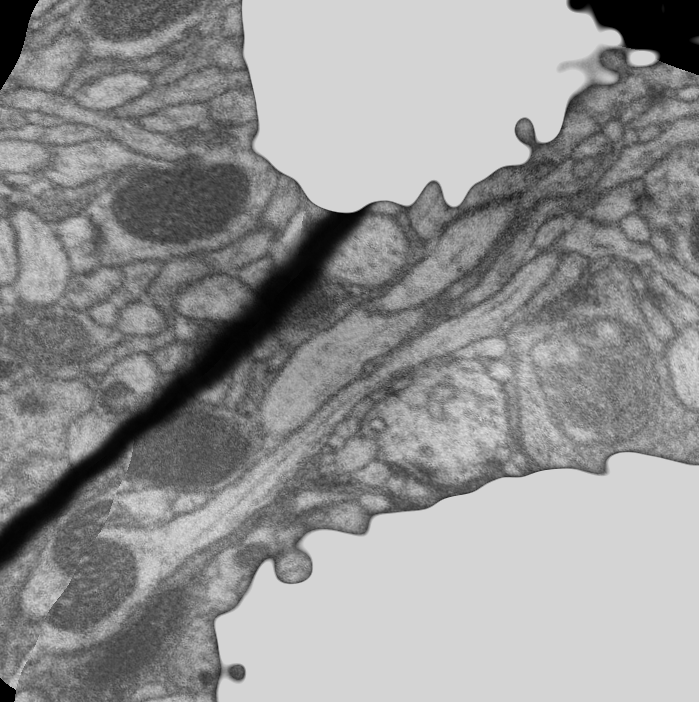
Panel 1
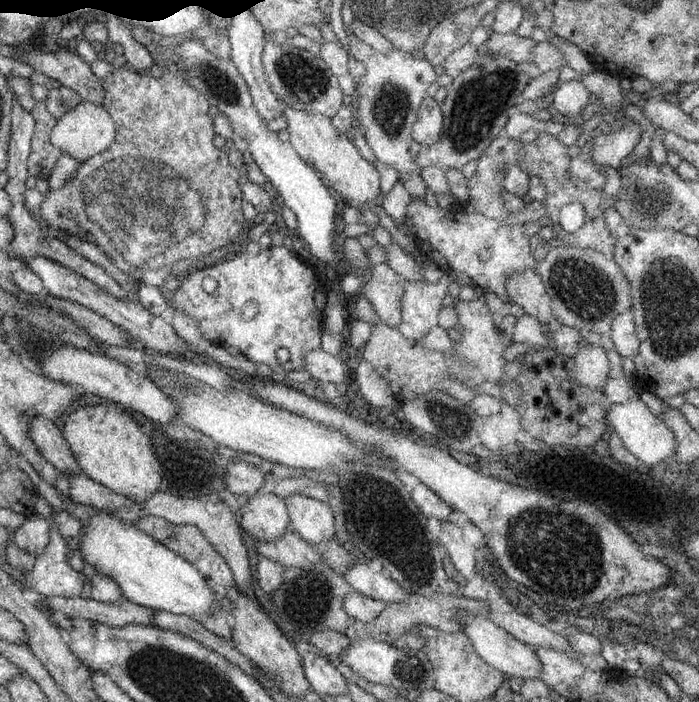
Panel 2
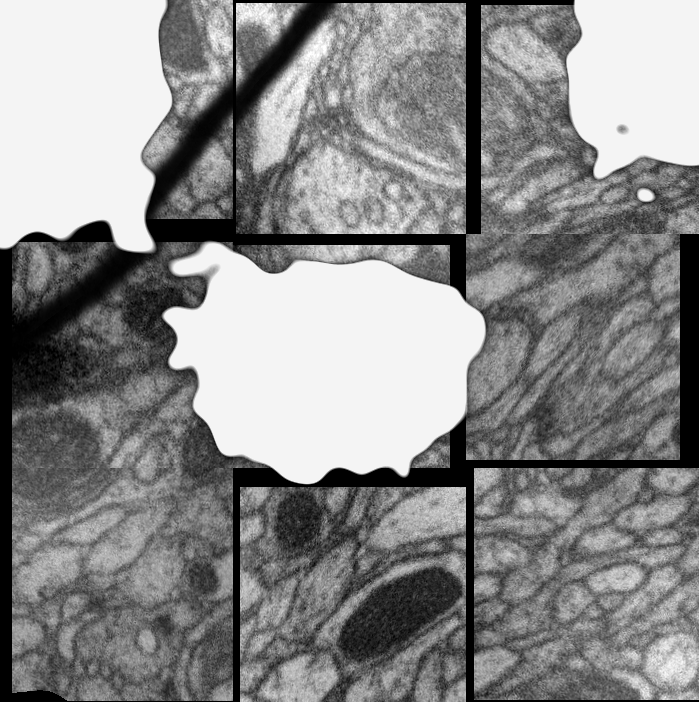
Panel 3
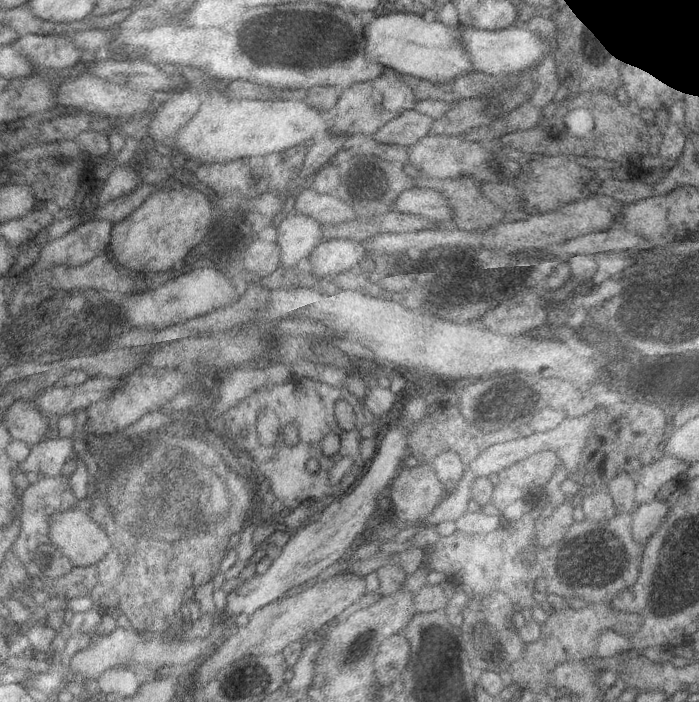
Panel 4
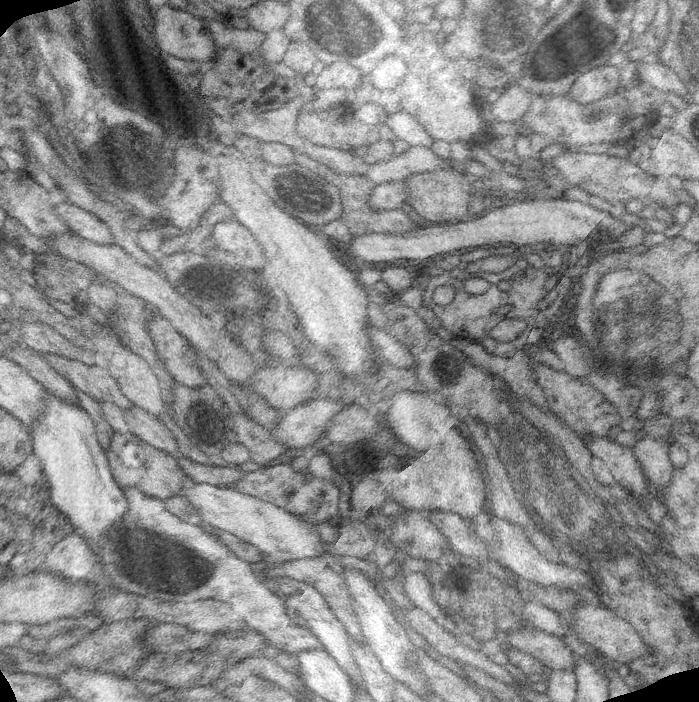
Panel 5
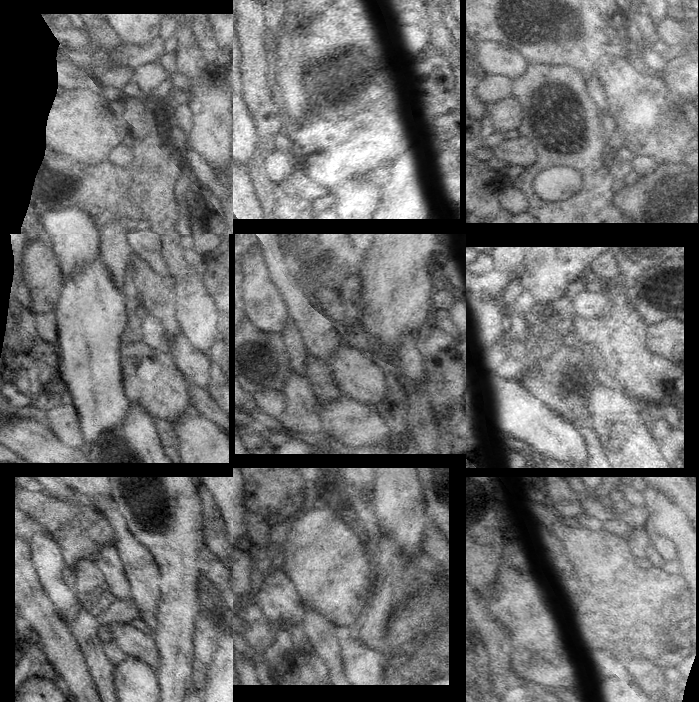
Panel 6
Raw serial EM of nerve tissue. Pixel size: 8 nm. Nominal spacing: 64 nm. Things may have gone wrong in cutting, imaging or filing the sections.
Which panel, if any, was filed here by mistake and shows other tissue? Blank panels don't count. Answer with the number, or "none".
none

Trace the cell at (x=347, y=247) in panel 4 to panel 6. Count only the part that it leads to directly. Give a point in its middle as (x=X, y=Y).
(x=354, y=371)

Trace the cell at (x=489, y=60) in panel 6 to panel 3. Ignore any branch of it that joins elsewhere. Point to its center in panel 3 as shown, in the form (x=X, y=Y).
(x=41, y=268)

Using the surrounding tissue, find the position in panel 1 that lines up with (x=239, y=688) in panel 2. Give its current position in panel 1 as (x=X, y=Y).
(x=167, y=241)

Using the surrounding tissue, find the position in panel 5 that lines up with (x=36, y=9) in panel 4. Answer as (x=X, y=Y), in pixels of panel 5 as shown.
(x=342, y=692)

